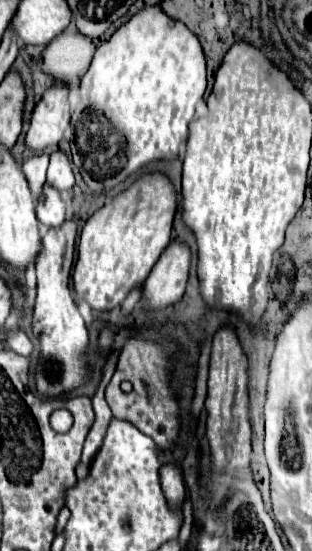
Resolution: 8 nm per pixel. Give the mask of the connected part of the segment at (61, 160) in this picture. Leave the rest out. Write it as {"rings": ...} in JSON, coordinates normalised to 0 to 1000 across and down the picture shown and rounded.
{"rings":[[[173,274],[160,281],[160,299],[154,299],[154,325],[160,336],[173,336],[179,343],[205,347],[205,343],[231,343],[237,336],[237,314],[224,303],[224,292],[205,278]]]}

